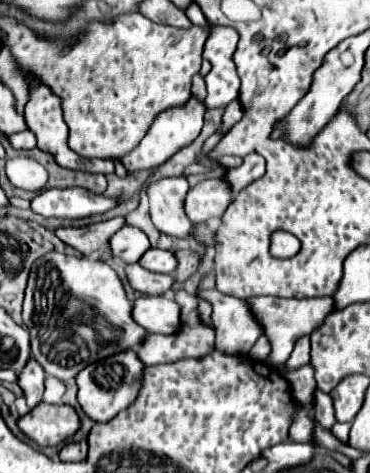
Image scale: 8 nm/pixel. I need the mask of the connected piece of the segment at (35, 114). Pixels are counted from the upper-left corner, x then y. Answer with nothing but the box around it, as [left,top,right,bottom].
[25,77,115,173]

